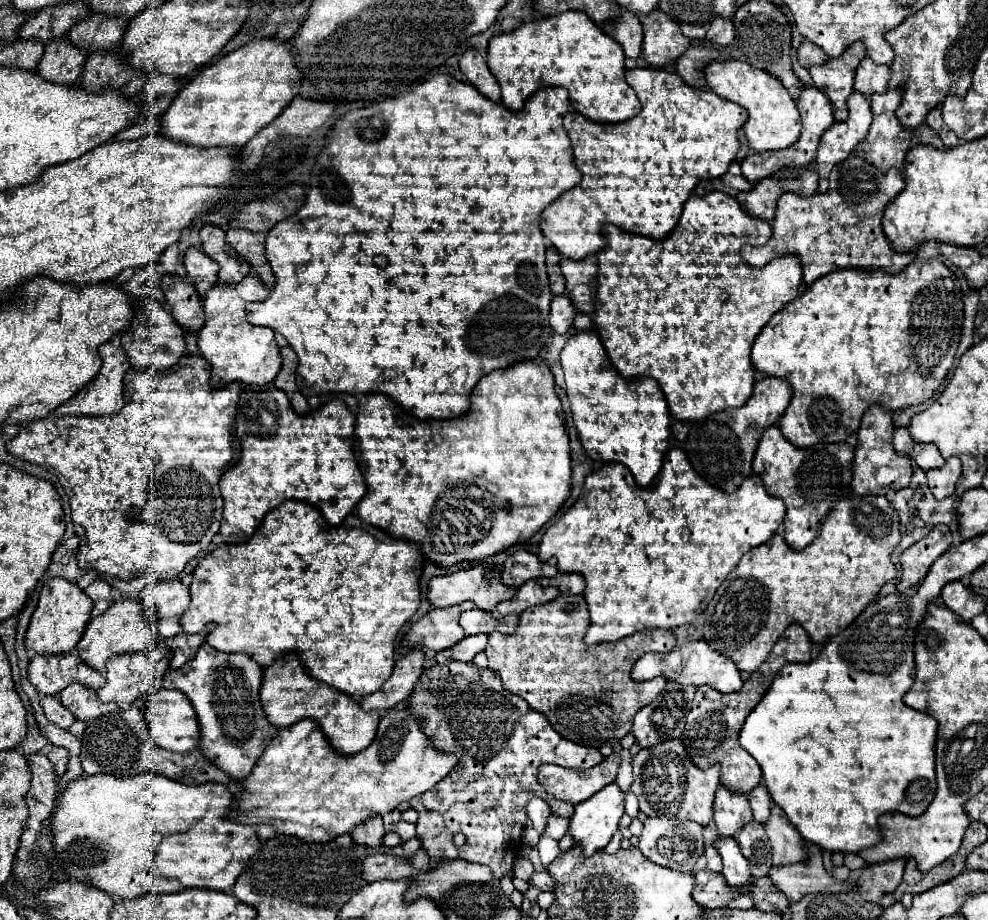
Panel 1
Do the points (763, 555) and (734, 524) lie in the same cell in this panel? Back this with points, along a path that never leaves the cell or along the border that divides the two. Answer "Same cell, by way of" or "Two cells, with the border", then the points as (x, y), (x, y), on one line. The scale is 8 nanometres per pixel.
Two cells, with the border (727, 575), (737, 567), (745, 553), (748, 553), (755, 547), (759, 547), (759, 545), (768, 543), (769, 539), (773, 538), (773, 535), (781, 532)

